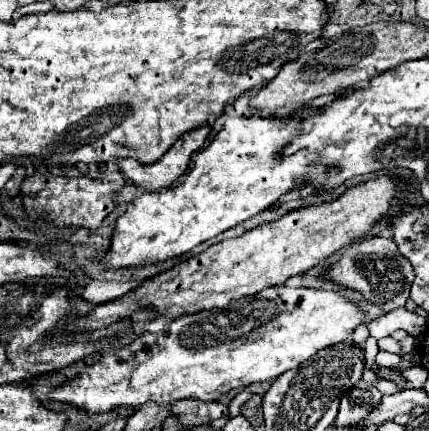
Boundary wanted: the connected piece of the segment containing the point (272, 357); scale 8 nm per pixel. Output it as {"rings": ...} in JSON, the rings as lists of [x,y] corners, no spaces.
{"rings":[[[276,285],[264,289],[258,295],[246,295],[242,299],[236,299],[224,309],[214,307],[178,317],[168,323],[160,333],[140,335],[136,341],[122,347],[120,351],[112,351],[94,365],[86,367],[76,379],[50,393],[50,399],[72,403],[80,409],[86,409],[88,413],[104,413],[114,407],[138,409],[148,399],[154,399],[158,403],[172,403],[176,399],[190,397],[202,401],[216,401],[230,389],[244,389],[258,381],[274,381],[288,369],[294,369],[300,363],[308,361],[320,349],[346,341],[348,335],[354,333],[356,327],[362,323],[364,311],[336,291]]]}

